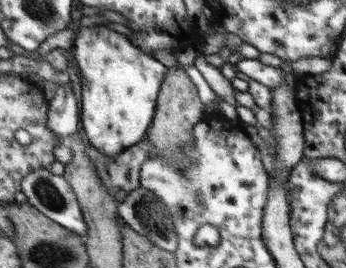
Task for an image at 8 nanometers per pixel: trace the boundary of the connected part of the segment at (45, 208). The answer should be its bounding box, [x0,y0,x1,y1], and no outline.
[22,168,88,236]

